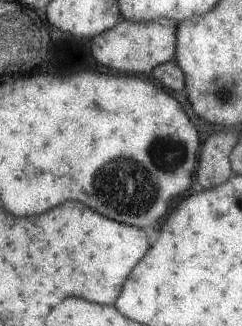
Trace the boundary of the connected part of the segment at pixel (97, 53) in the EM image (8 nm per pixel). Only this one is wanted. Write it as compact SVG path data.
M164 18L154 22L130 22L122 19L119 25L103 34L92 38L92 54L102 66L116 72L132 72L132 74L150 74L156 66L175 61L176 59L177 23Z

